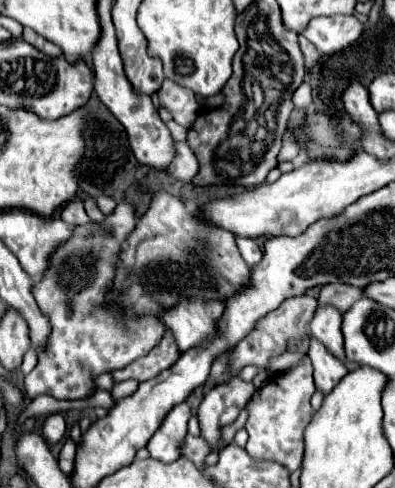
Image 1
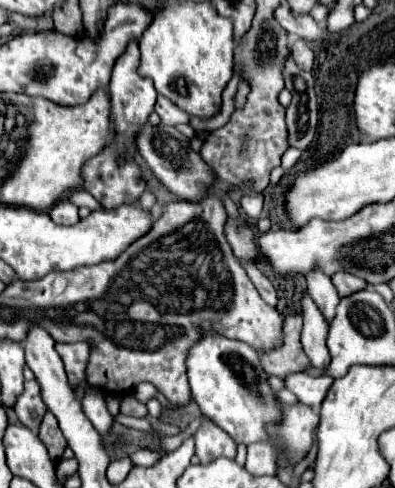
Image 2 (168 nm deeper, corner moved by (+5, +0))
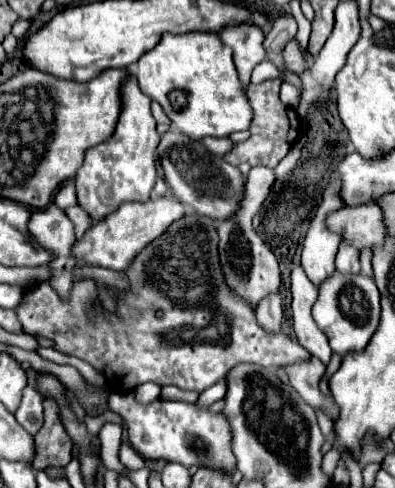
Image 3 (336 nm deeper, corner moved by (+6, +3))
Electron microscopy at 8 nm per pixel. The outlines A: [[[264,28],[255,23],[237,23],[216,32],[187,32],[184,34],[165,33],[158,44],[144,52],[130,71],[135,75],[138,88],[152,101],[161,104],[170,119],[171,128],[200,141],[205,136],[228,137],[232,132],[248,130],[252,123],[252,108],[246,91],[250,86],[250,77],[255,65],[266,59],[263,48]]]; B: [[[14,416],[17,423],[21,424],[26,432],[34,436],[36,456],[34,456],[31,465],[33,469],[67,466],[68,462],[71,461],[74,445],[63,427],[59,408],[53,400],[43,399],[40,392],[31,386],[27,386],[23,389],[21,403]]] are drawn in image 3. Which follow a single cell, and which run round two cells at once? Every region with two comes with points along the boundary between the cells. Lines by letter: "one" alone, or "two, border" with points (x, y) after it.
A: two, border (218, 33), (220, 39), (232, 52), (237, 78), (245, 91)
B: two, border (43, 399), (43, 421), (34, 436)

